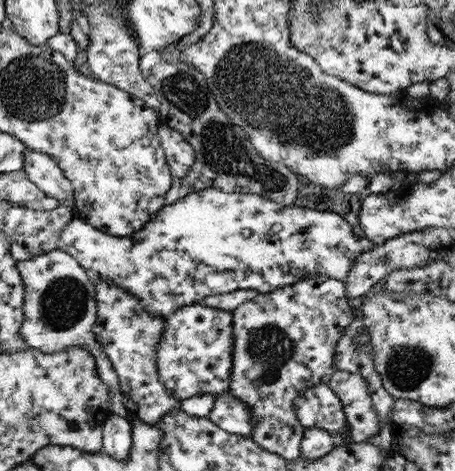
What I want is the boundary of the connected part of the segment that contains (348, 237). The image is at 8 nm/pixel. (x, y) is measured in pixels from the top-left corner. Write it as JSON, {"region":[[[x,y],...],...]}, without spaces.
{"region":[[[209,187],[192,192],[162,210],[131,236],[111,236],[87,221],[73,219],[62,231],[58,249],[64,250],[92,276],[108,280],[139,297],[144,309],[167,319],[178,308],[199,303],[207,296],[243,289],[267,294],[298,283],[309,275],[346,280],[354,260],[377,248],[368,238],[355,238],[353,228],[338,213],[308,209],[300,204],[284,206],[260,194],[226,193]]]}

